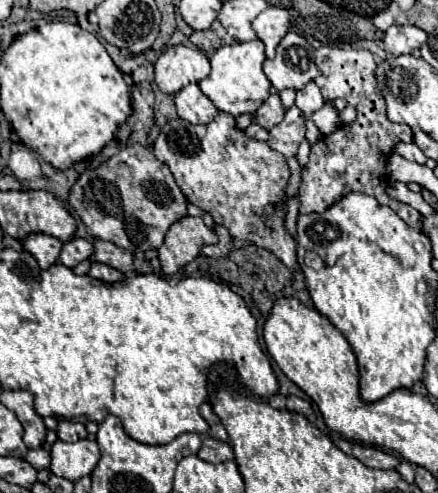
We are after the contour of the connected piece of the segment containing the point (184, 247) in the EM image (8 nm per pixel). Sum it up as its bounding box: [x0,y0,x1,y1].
[157,216,217,274]

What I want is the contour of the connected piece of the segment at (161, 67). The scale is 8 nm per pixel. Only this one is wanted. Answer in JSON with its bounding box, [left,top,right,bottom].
[155,46,209,94]

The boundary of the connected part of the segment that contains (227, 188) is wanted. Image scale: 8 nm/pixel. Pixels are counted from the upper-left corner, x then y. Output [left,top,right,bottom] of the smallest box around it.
[153,112,299,268]

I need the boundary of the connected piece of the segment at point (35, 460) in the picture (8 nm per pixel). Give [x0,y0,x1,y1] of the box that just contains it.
[25,448,51,470]

